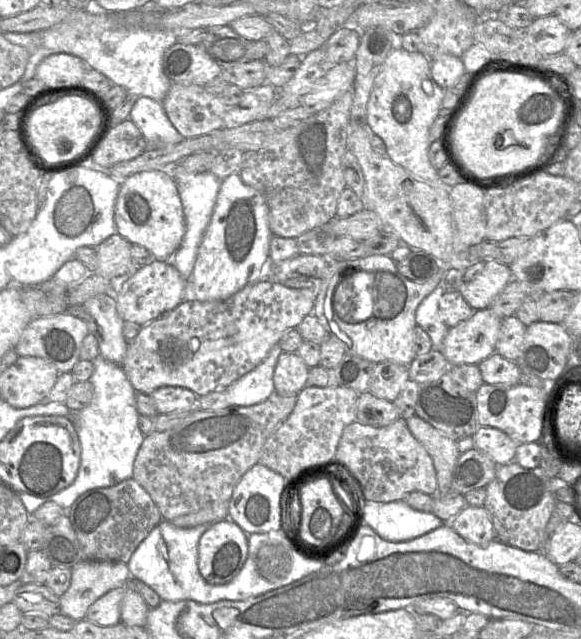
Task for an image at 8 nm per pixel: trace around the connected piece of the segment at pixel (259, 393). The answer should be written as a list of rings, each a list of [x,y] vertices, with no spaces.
[[[276,344],[259,365],[225,388],[230,407],[255,405],[276,393],[273,375],[282,353]]]

